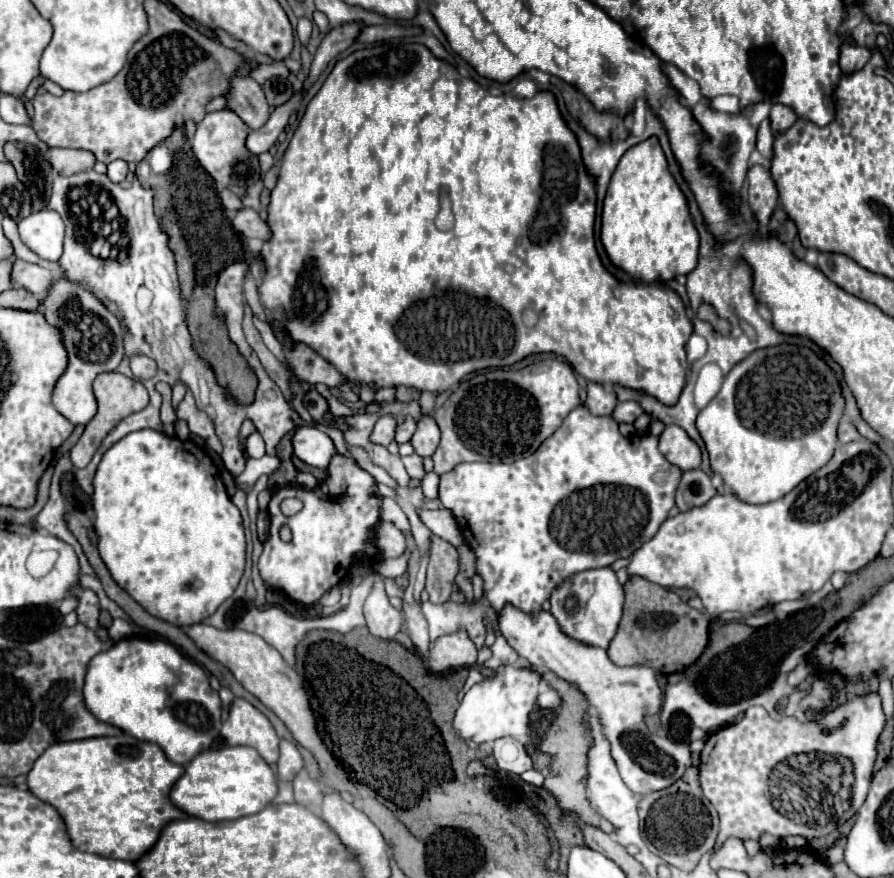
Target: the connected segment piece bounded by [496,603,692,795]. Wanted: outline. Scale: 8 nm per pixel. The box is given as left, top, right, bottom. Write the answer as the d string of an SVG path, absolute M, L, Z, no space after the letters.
M506 603L496 615L500 633L520 657L530 661L534 667L548 669L558 677L578 685L578 689L586 695L590 709L598 713L604 733L612 745L612 757L620 769L620 775L634 793L648 795L666 789L684 775L684 771L692 765L688 745L650 733L642 719L644 715L658 713L662 707L662 691L654 681L656 675L650 665L614 665L602 647L586 645L568 637L560 629L556 617L544 609L540 609L536 615L530 615Z

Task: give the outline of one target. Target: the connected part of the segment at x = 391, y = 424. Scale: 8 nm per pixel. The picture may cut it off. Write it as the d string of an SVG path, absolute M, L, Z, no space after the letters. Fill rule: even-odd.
M382 415L372 431L372 441L380 445L390 445L396 435L396 419L392 415Z

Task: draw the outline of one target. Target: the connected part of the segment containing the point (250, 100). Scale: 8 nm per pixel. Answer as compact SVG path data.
M234 77L228 93L228 109L238 113L250 129L260 129L268 117L270 107L266 103L262 87L252 77Z

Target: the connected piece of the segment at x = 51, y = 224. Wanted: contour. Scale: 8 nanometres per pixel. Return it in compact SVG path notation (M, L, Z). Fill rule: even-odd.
M44 209L24 217L18 225L22 241L42 259L58 261L62 257L64 221L56 211Z

